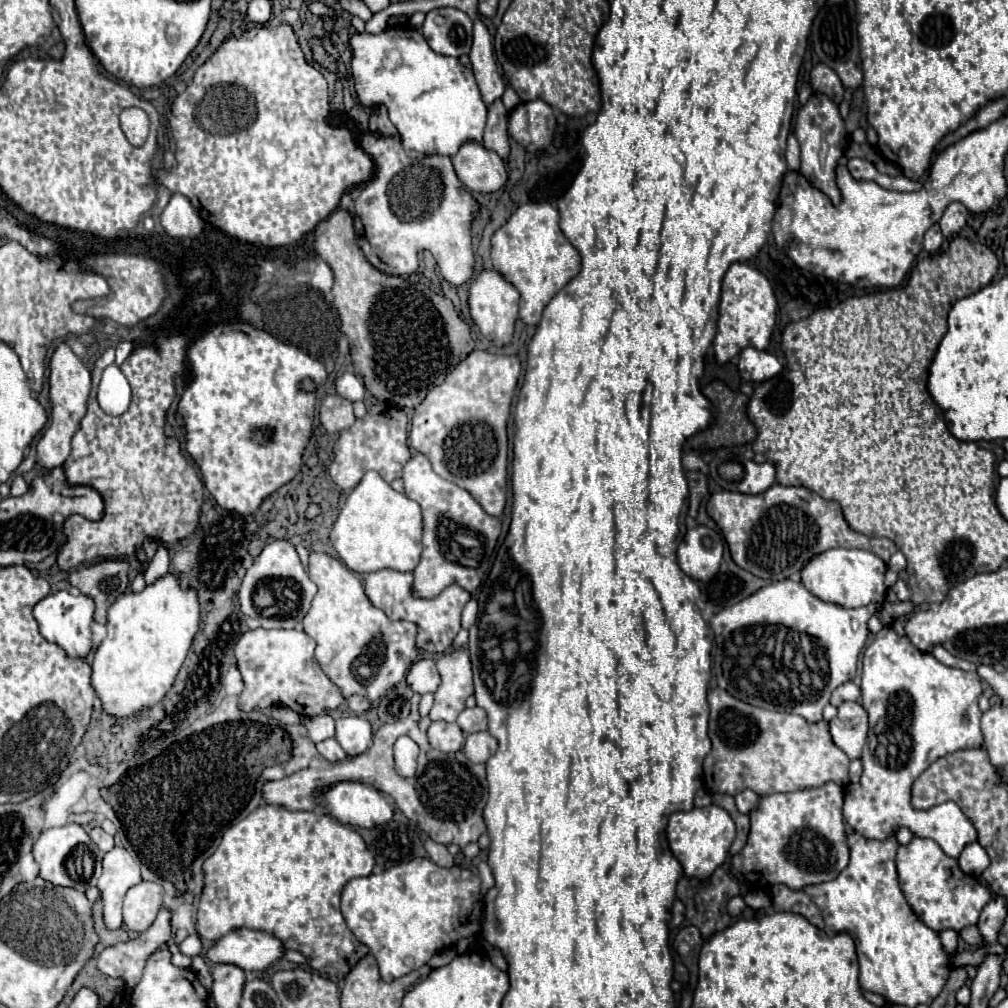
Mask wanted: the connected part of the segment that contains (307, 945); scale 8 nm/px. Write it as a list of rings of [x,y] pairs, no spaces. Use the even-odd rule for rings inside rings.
[[[258,806],[244,820],[230,826],[218,850],[206,858],[204,890],[198,904],[196,932],[206,940],[220,940],[236,928],[254,928],[276,934],[288,950],[298,950],[310,958],[310,966],[328,978],[342,980],[360,960],[362,944],[346,926],[340,912],[340,892],[346,882],[368,876],[374,868],[374,856],[366,848],[362,836],[334,820],[330,814],[316,812],[282,812],[282,808]]]

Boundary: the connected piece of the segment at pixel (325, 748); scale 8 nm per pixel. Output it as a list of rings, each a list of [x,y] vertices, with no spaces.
[[[328,738],[328,740],[322,740],[316,744],[316,750],[330,762],[340,762],[346,758],[346,752],[342,750],[342,746],[334,740],[334,738]]]

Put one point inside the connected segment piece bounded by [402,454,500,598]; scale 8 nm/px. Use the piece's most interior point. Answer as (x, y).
(459, 539)

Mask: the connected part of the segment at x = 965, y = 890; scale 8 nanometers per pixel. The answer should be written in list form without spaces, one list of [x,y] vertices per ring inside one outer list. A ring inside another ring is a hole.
[[[914,836],[908,844],[902,844],[898,848],[896,868],[900,876],[900,888],[906,894],[908,904],[920,916],[920,920],[934,932],[942,932],[948,928],[960,932],[964,926],[976,924],[982,908],[992,898],[990,888],[982,880],[966,876],[958,868],[956,860],[948,858],[930,838]]]

